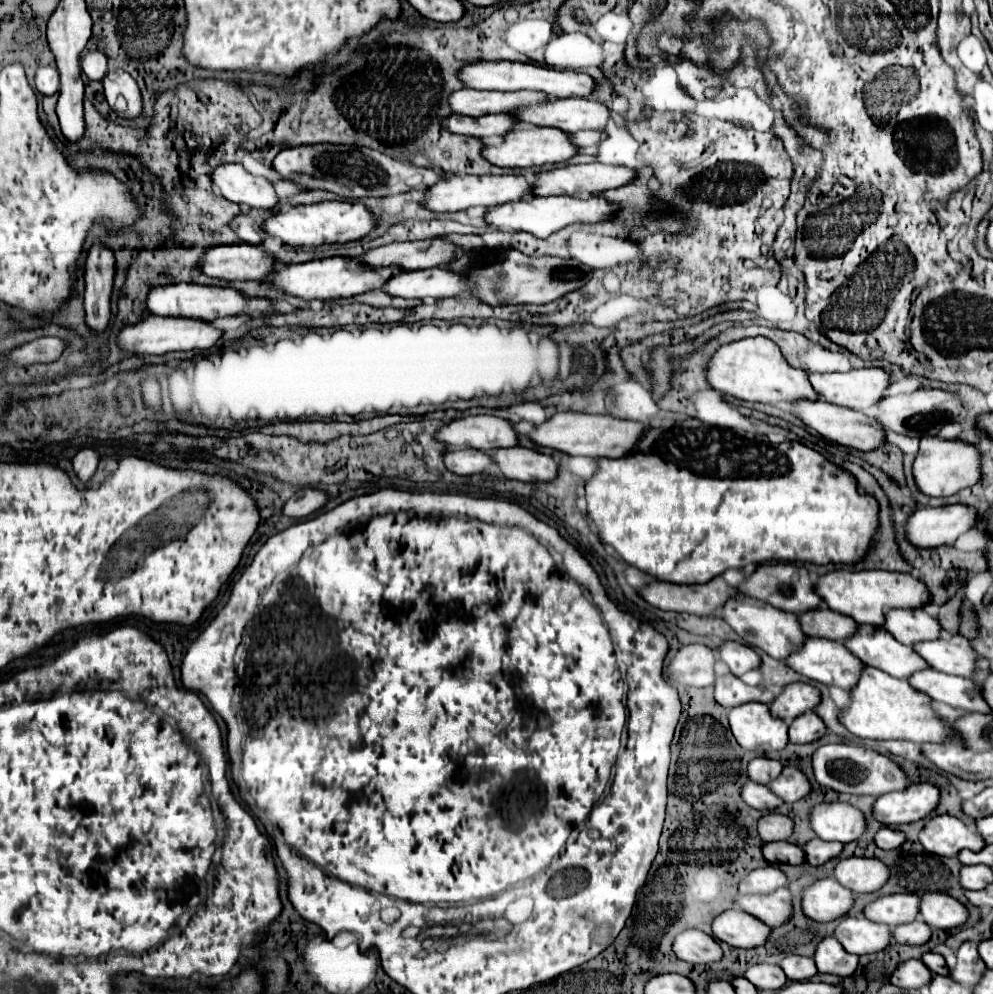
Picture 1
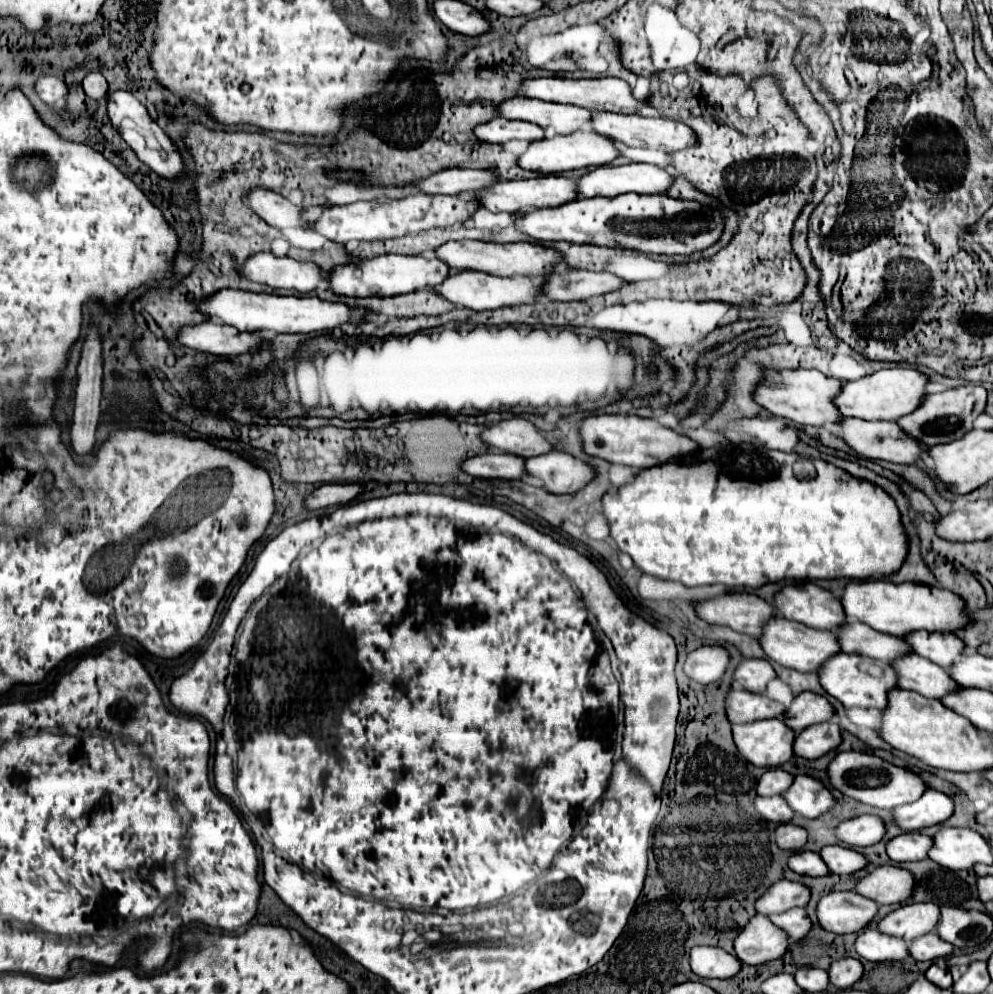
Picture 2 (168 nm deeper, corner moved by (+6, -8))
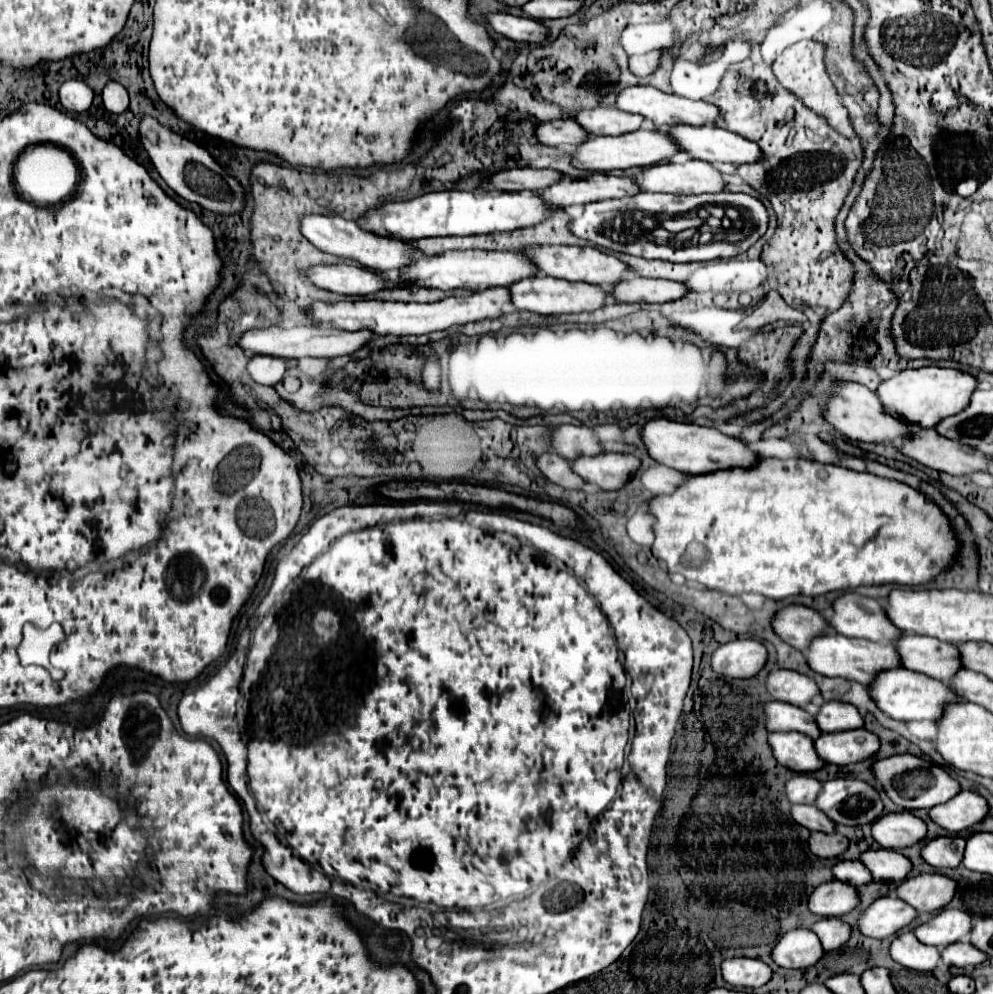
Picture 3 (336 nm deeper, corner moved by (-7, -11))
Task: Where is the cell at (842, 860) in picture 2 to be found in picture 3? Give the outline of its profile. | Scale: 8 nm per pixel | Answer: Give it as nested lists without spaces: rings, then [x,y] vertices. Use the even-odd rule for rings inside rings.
[[[867,850],[859,856],[859,862],[871,872],[873,880],[897,882],[911,872],[911,862],[895,850]]]

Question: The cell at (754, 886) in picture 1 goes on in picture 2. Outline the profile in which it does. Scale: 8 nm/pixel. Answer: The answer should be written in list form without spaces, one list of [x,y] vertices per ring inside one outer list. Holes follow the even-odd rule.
[[[778,881],[772,885],[758,901],[756,901],[756,911],[762,915],[772,915],[772,913],[782,913],[794,907],[806,907],[810,901],[810,887],[804,883],[796,881]]]

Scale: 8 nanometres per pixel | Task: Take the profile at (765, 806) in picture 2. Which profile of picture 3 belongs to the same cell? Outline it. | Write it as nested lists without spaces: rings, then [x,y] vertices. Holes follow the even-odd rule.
[[[793,804],[791,806],[791,818],[799,826],[803,826],[811,832],[815,832],[815,830],[833,832],[835,830],[835,824],[819,808],[815,808],[813,804]]]

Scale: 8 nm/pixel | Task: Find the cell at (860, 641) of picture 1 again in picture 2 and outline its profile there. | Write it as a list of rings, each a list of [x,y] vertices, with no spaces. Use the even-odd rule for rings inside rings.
[[[908,655],[902,659],[896,659],[892,667],[898,673],[898,687],[900,689],[910,689],[916,693],[922,693],[924,697],[936,697],[942,699],[948,693],[956,693],[962,687],[950,679],[948,671],[934,665],[932,661],[918,657],[918,655]]]

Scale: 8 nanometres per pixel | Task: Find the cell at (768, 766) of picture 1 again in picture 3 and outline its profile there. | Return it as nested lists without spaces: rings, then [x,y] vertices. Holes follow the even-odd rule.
[[[793,774],[785,780],[785,796],[793,804],[813,804],[819,790],[821,782],[805,774]]]

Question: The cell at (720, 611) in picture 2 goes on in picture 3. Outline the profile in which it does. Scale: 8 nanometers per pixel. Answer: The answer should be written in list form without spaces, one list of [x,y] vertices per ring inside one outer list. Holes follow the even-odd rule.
[[[791,604],[775,612],[771,626],[783,642],[803,652],[807,650],[807,642],[811,642],[815,634],[825,632],[827,622],[823,622],[823,618],[815,610]]]

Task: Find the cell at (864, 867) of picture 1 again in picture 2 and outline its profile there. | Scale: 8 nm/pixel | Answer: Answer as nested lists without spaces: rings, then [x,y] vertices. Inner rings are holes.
[[[884,865],[866,875],[856,885],[856,891],[880,905],[902,903],[908,899],[908,895],[914,893],[914,875],[910,875],[906,869]]]

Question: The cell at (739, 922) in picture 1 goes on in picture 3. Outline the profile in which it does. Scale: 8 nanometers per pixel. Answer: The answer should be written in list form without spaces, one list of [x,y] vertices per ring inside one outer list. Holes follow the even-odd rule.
[[[807,928],[787,930],[785,934],[779,936],[779,942],[771,950],[771,960],[783,968],[807,968],[807,966],[813,966],[821,956],[823,956],[823,948],[819,938]]]

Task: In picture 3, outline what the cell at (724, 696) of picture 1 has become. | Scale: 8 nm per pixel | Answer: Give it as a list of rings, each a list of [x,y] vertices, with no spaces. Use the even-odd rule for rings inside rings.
[[[771,700],[765,704],[763,714],[765,714],[765,728],[769,732],[791,732],[791,730],[795,730],[795,732],[803,732],[811,738],[817,738],[821,734],[821,730],[815,726],[813,716],[799,706],[779,702],[779,700]]]

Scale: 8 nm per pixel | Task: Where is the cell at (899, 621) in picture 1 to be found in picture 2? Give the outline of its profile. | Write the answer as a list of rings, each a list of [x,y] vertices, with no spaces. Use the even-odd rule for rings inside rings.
[[[914,631],[906,641],[912,645],[912,649],[920,655],[930,659],[932,663],[940,667],[950,667],[950,663],[956,663],[966,649],[966,643],[956,637],[954,633],[928,633],[928,631]]]

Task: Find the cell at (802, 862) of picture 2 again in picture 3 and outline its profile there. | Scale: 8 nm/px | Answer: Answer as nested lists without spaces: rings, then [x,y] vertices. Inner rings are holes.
[[[839,860],[835,866],[831,866],[833,878],[847,882],[851,886],[863,886],[867,882],[871,882],[871,874],[867,874],[867,870],[863,870],[861,862],[851,862],[851,860]]]

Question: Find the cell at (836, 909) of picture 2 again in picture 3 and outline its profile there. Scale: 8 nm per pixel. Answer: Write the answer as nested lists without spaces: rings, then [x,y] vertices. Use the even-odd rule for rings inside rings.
[[[883,896],[861,910],[857,928],[867,938],[887,938],[899,928],[907,926],[915,916],[917,912],[911,910],[911,906],[905,902],[899,902],[899,898]]]

